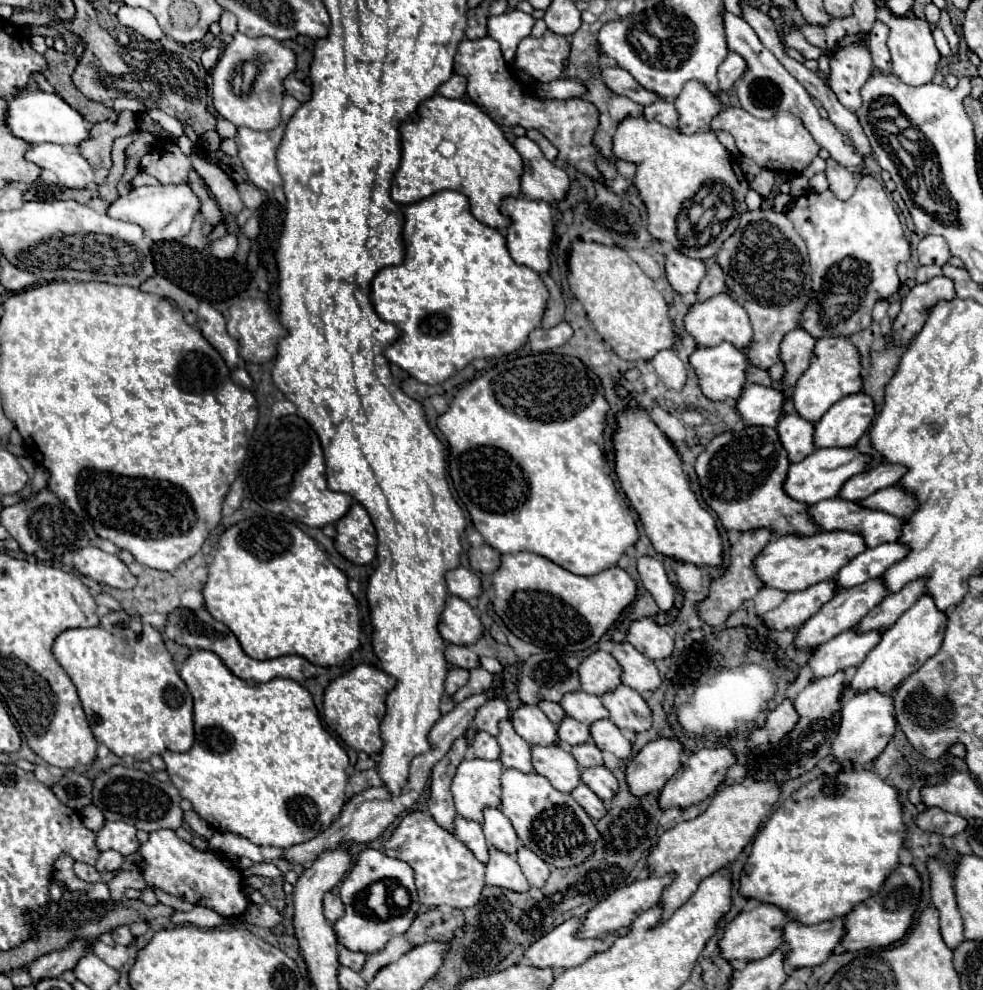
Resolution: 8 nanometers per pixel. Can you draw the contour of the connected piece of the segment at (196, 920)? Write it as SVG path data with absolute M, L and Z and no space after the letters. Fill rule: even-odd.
M193 907L189 913L173 913L169 917L169 921L173 925L181 925L181 923L193 923L197 927L219 927L219 925L229 925L221 915L217 915L215 911L207 909L207 907Z

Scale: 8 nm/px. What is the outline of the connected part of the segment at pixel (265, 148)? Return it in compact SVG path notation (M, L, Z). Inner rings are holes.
M285 95L283 107L281 107L281 123L271 131L253 131L253 129L237 129L235 143L239 147L239 159L243 163L243 169L253 185L259 189L273 193L277 185L281 185L281 175L275 165L275 149L281 143L283 131L291 115L297 111L301 103Z

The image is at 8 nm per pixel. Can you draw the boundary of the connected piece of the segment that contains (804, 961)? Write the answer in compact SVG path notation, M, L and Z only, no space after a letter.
M843 917L835 921L823 921L817 925L799 925L797 921L789 921L783 927L783 943L785 943L785 963L791 969L813 967L825 963L831 951L843 937Z

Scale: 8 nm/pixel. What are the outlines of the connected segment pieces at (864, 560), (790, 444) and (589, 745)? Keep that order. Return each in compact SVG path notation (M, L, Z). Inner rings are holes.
M881 543L875 549L865 549L837 573L835 583L839 589L851 589L865 581L877 579L905 555L907 549L901 543Z
M787 413L779 423L777 423L777 435L779 441L783 443L789 463L799 463L807 455L815 451L813 447L813 425L805 419L801 419L797 413Z
M587 741L587 743L581 743L579 747L573 747L571 753L573 753L573 757L577 759L577 763L581 767L597 767L597 765L603 765L601 751L599 751L599 747L593 741Z

